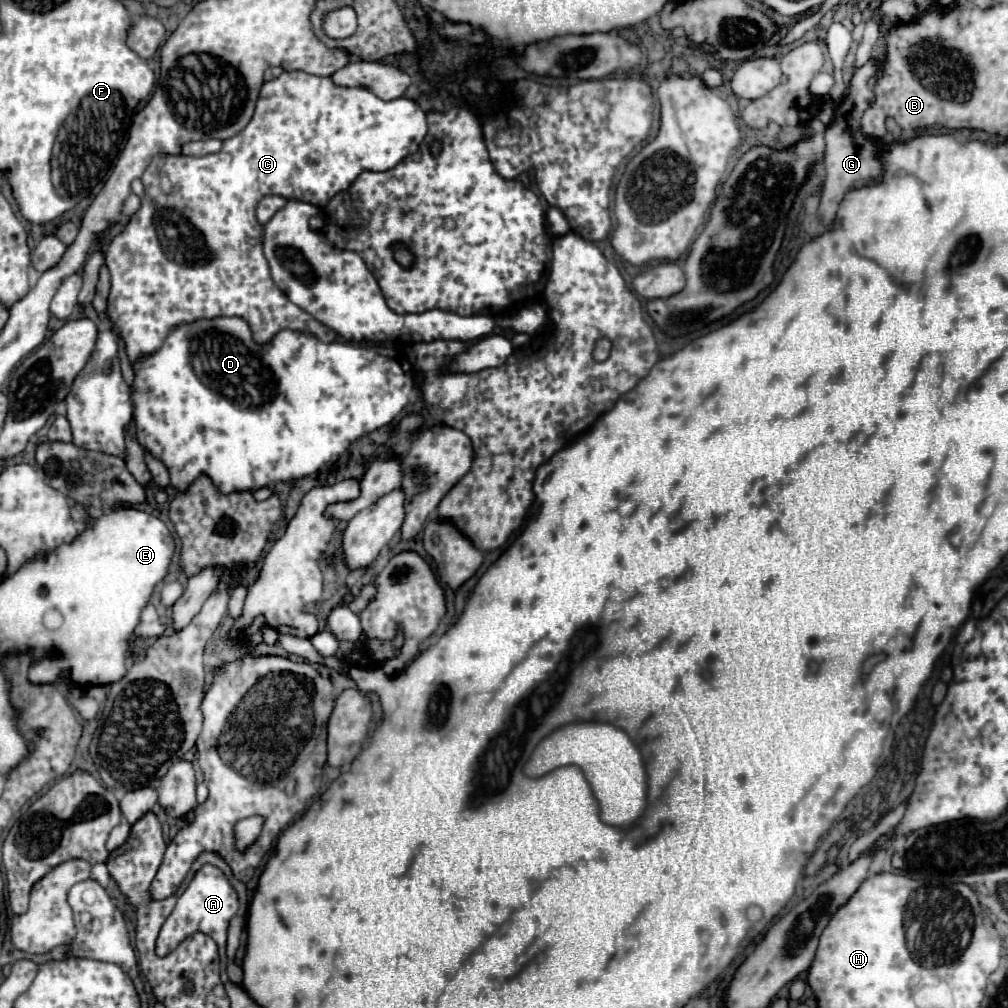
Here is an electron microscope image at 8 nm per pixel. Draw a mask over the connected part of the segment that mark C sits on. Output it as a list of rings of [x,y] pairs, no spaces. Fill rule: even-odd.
[[[296,70],[282,72],[278,78],[264,82],[250,124],[238,136],[226,140],[218,154],[202,158],[156,156],[142,176],[146,186],[142,208],[110,242],[104,254],[112,278],[106,316],[114,324],[112,332],[124,340],[130,364],[142,356],[154,354],[176,326],[200,318],[240,316],[248,322],[256,344],[270,342],[286,328],[312,334],[322,342],[334,342],[336,334],[330,328],[298,306],[292,306],[290,300],[274,288],[268,262],[262,254],[262,224],[256,220],[256,206],[260,198],[278,194],[288,200],[302,200],[324,208],[330,198],[348,190],[362,170],[384,172],[394,168],[404,156],[418,150],[424,136],[426,114],[414,100],[396,98],[384,102],[366,88],[336,86],[326,76]],[[158,172],[182,176],[178,192],[164,194],[158,188]]]

